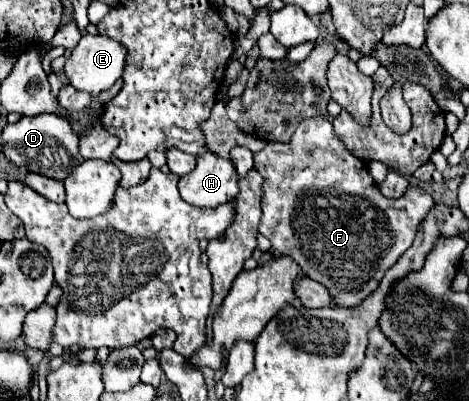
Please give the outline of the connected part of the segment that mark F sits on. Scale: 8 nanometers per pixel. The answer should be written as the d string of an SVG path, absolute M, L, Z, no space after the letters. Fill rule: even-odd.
M323 116L303 120L291 142L269 142L253 158L255 170L263 176L263 216L259 232L271 240L273 254L291 256L311 280L327 286L337 306L357 306L357 302L363 302L379 286L383 274L413 244L421 222L431 212L431 206L435 206L431 194L419 188L407 188L397 200L385 198L369 176L367 164L339 142L331 122Z

